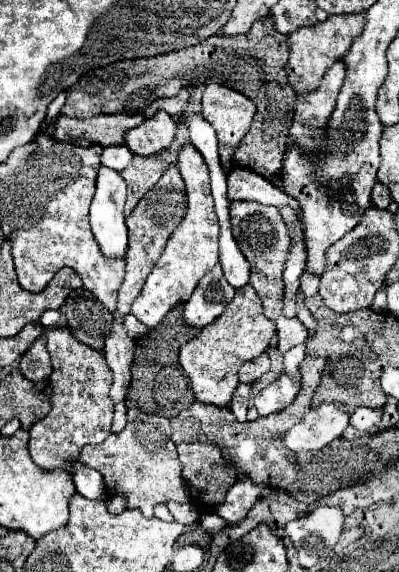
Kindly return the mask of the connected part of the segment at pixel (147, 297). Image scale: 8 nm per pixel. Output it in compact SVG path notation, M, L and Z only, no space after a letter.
M187 142L179 150L177 166L179 166L179 172L187 186L187 198L189 198L187 206L189 208L187 208L183 222L175 228L173 236L169 238L165 252L161 254L161 258L153 266L151 274L147 276L147 282L145 282L139 298L131 306L131 314L141 324L145 324L149 330L153 330L175 304L183 304L185 298L189 298L193 294L199 280L209 270L213 270L213 266L217 264L219 224L217 224L217 216L213 216L213 204L209 204L209 202L213 202L211 188L209 188L209 168L203 162L201 152L197 152L195 146L191 146L191 142Z

